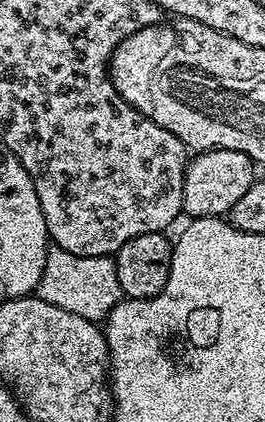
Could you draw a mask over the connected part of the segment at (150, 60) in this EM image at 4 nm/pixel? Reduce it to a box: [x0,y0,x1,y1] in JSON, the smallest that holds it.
[110,25,202,128]

